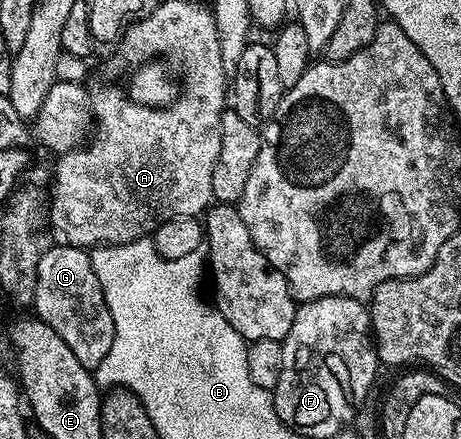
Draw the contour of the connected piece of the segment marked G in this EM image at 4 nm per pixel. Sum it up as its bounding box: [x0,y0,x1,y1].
[33,245,115,372]

